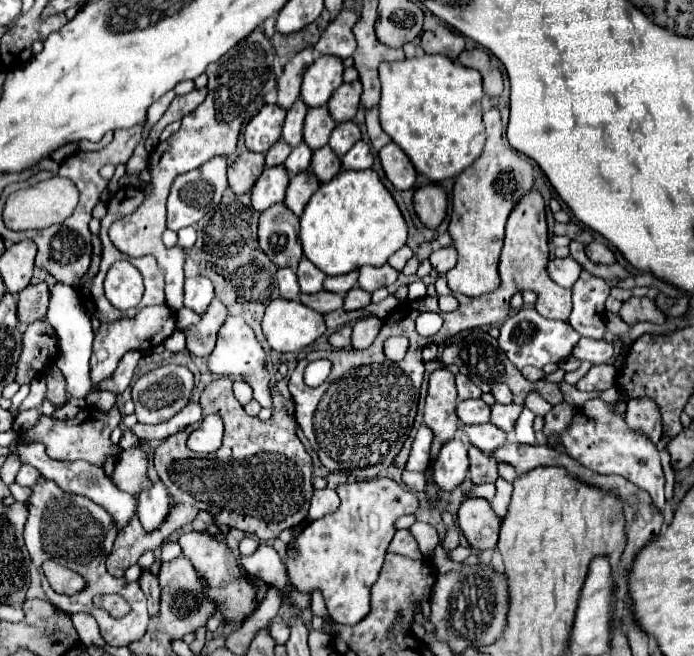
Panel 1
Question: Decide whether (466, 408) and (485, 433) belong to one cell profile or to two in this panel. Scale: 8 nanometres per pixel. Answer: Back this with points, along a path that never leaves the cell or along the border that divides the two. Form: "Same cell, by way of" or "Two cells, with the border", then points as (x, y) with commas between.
Two cells, with the border (459, 423), (463, 423), (466, 425), (479, 425), (489, 423)

